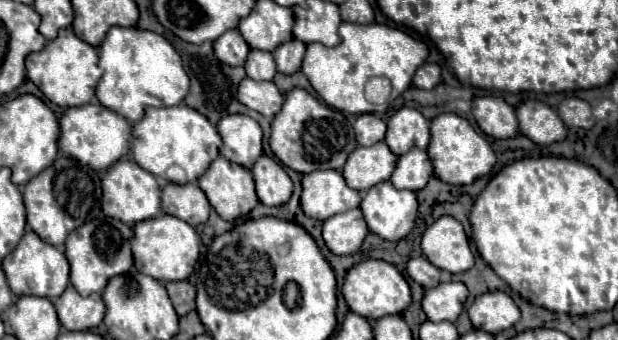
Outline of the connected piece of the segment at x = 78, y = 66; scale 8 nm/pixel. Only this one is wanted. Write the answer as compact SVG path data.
M70 27L60 29L58 37L48 41L42 51L30 53L26 57L26 73L28 79L52 103L60 107L78 107L90 103L94 99L94 89L98 85L98 79L102 77L102 69L98 67L98 49L76 37Z

